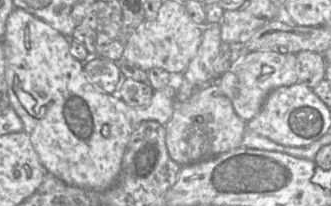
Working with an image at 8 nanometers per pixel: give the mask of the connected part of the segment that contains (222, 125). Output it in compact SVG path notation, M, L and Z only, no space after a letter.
M217 82L196 91L184 102L176 104L174 113L165 125L165 142L170 158L180 166L191 165L242 146L247 122L235 112L231 100Z

